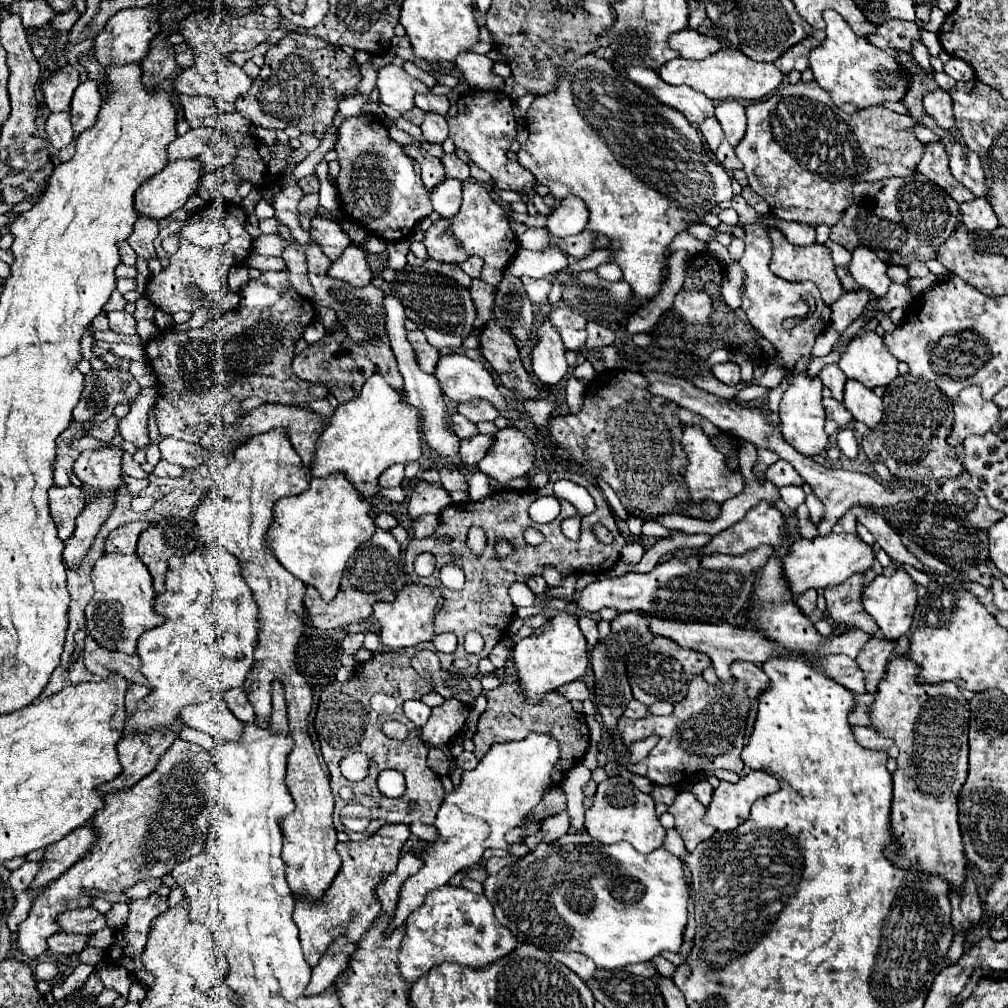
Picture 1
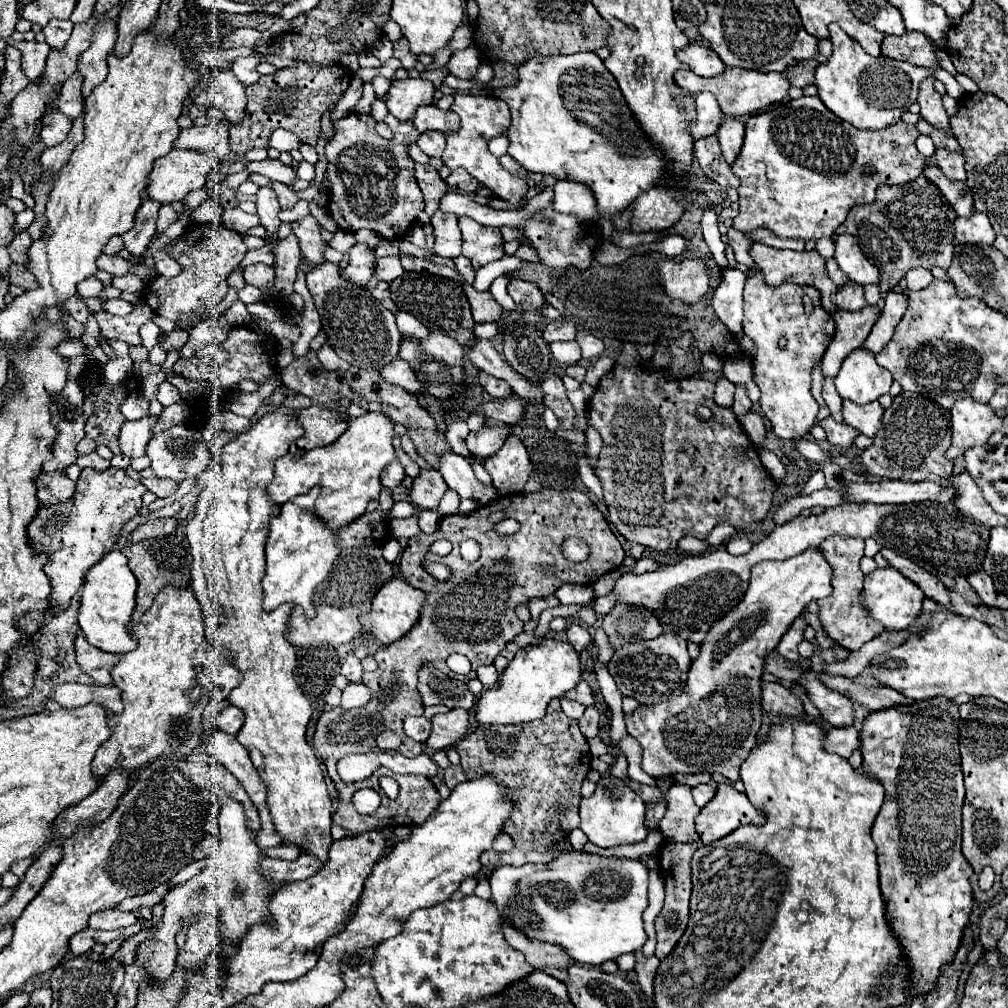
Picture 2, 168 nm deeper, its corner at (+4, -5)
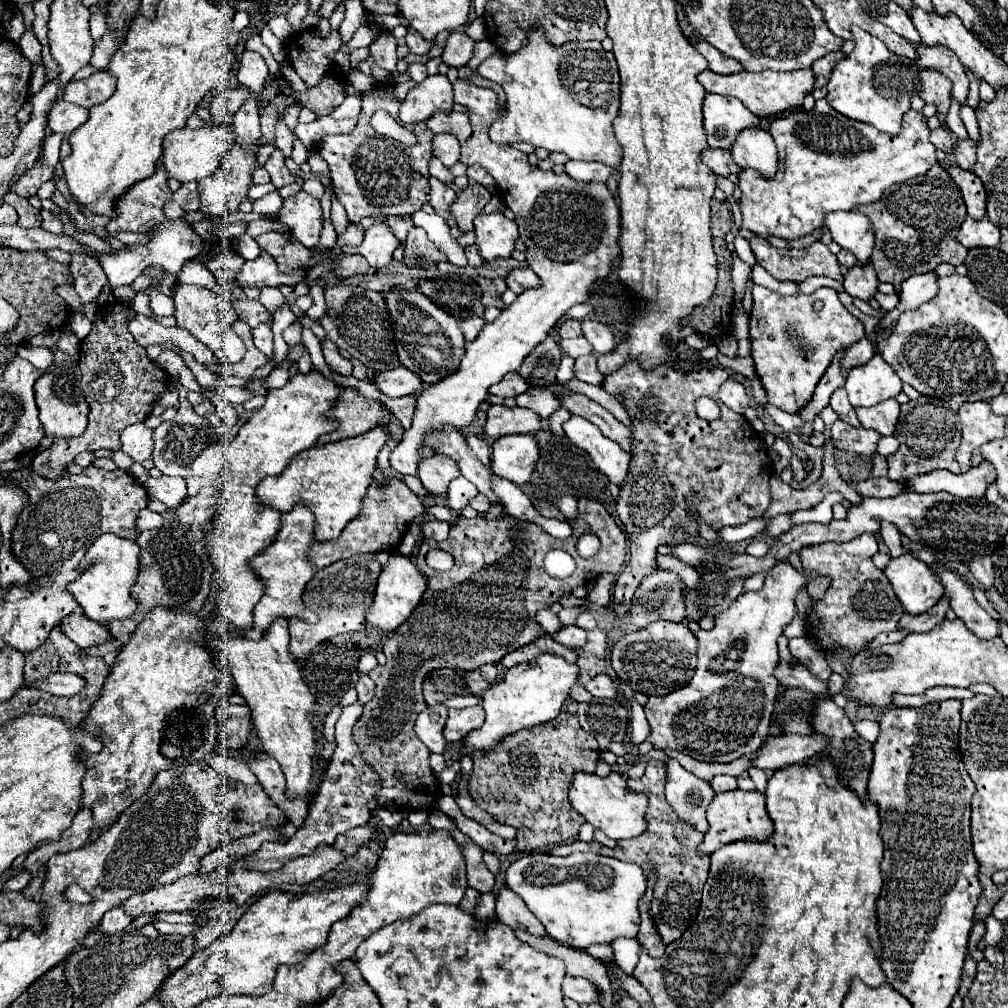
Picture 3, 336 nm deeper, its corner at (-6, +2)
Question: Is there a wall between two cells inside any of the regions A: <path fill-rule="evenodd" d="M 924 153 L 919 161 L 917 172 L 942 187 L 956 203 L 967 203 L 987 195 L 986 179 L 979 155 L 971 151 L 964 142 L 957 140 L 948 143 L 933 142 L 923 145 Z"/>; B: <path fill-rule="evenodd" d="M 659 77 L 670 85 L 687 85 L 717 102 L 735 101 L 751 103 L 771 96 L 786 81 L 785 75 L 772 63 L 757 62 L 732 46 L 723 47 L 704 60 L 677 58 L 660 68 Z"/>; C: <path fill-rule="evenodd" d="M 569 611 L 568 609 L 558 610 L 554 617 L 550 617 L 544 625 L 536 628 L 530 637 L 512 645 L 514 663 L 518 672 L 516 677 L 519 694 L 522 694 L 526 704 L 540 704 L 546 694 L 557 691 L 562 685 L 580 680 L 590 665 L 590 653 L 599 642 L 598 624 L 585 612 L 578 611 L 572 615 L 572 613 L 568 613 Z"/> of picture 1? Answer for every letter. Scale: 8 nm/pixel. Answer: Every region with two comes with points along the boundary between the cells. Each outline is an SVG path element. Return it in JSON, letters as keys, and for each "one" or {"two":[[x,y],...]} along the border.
{"A":{"two":[[946,147],[946,157],[950,173],[975,197]]},"B":"one","C":{"two":[[578,613],[576,616],[578,629],[583,634],[586,648],[590,652]]}}

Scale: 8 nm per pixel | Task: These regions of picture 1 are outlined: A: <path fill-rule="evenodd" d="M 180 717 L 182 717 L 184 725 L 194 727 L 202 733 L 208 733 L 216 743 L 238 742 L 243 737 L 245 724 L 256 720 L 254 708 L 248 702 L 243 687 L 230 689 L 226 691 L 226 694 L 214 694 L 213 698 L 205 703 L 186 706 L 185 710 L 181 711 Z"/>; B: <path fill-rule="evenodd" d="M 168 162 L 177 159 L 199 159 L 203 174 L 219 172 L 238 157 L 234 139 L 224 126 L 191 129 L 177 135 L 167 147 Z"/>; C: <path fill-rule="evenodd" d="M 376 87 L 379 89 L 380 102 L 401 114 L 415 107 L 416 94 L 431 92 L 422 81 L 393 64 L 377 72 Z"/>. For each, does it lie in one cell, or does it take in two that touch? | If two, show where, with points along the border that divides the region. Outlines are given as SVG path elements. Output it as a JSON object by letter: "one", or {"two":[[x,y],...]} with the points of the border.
{"A":{"two":[[225,694],[224,699],[227,708],[245,723]]},"B":"one","C":"one"}

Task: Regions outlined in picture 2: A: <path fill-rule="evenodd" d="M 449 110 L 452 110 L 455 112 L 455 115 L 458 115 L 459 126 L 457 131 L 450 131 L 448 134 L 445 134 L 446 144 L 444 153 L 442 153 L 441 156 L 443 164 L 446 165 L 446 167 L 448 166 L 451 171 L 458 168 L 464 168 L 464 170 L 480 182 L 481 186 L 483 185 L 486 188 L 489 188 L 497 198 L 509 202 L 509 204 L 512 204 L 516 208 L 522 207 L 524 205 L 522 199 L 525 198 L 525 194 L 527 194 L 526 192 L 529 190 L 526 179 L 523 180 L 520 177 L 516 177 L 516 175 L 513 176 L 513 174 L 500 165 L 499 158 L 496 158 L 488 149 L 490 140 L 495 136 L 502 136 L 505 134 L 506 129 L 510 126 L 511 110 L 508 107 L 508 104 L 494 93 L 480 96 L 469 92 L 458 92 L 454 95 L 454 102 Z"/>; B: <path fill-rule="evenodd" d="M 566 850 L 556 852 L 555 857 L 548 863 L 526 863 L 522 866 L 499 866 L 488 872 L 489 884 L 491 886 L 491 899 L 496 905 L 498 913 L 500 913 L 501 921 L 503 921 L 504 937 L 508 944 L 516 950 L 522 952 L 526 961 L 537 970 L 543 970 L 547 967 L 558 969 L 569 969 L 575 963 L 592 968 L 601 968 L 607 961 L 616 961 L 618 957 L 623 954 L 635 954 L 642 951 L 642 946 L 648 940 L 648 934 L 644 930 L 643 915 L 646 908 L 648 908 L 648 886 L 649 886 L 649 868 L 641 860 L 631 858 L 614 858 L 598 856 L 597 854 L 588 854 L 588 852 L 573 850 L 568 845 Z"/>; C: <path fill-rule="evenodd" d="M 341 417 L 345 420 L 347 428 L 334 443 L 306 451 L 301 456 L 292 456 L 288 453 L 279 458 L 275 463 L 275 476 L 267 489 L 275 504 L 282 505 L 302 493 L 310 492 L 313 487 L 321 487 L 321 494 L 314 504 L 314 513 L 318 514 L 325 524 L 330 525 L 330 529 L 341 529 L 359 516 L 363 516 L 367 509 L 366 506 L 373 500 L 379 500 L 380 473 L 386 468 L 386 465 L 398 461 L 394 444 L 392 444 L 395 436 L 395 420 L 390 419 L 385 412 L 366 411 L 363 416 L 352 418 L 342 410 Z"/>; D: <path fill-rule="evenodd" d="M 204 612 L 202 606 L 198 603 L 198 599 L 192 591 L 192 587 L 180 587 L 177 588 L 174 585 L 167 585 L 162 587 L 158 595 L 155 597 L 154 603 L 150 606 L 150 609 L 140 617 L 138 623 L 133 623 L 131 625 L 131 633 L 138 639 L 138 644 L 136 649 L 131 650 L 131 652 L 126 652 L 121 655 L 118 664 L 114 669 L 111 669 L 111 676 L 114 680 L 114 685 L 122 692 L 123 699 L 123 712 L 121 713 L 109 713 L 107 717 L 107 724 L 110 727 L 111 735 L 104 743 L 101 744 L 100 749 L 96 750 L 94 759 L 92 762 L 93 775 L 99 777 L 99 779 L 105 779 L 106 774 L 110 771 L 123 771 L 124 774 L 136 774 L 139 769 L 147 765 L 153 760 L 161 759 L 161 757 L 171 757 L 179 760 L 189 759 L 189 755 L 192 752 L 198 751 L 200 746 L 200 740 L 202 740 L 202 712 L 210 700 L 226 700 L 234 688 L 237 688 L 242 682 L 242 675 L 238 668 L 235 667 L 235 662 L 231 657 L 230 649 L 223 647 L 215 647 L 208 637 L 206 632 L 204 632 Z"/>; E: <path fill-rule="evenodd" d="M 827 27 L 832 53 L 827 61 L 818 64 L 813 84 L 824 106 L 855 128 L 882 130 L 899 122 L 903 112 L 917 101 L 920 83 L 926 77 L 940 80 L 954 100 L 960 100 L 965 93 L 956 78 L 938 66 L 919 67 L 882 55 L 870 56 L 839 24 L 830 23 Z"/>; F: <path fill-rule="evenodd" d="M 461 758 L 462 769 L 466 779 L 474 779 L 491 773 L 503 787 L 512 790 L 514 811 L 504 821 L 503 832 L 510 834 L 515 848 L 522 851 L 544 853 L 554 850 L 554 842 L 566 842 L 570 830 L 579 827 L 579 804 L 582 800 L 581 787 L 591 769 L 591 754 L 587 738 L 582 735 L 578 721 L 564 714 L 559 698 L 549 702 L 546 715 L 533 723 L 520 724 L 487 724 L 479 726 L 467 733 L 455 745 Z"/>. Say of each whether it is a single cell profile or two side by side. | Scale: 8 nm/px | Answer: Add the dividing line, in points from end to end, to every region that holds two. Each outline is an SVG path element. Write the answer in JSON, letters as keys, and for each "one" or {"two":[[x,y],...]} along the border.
{"A":"one","B":{"two":[[503,923],[507,922],[526,936],[560,946],[575,962]]},"C":"one","D":"one","E":"one","F":"one"}

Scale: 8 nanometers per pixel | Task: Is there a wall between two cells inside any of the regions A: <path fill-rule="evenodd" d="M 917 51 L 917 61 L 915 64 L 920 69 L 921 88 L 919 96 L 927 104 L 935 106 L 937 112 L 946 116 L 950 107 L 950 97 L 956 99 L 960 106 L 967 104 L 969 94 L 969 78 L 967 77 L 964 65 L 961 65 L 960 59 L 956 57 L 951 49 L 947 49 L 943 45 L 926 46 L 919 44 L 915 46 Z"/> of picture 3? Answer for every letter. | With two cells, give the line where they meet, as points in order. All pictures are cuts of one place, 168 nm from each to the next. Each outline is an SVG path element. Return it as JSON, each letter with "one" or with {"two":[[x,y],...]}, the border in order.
{"A":{"two":[[920,70],[926,67],[933,67],[939,70],[952,84],[950,89],[951,96]]}}

